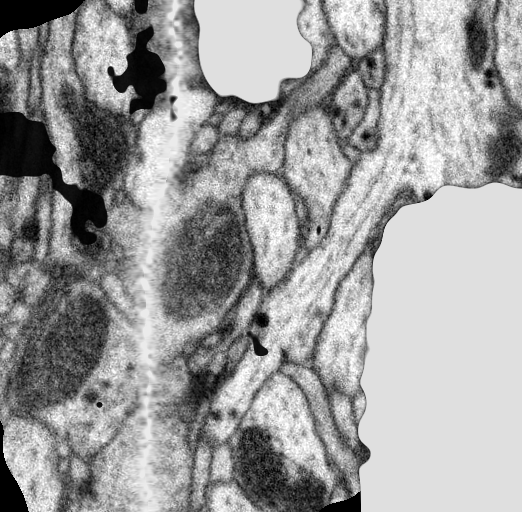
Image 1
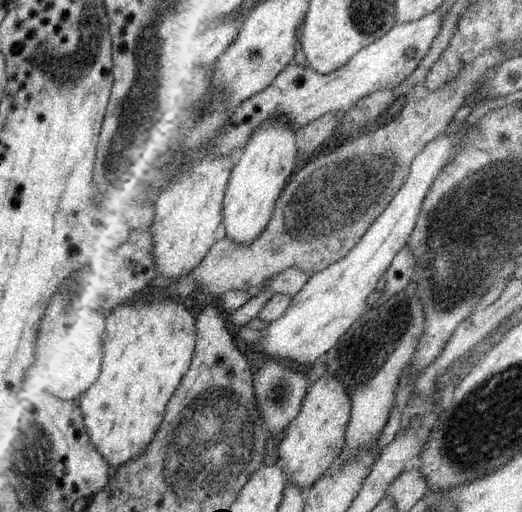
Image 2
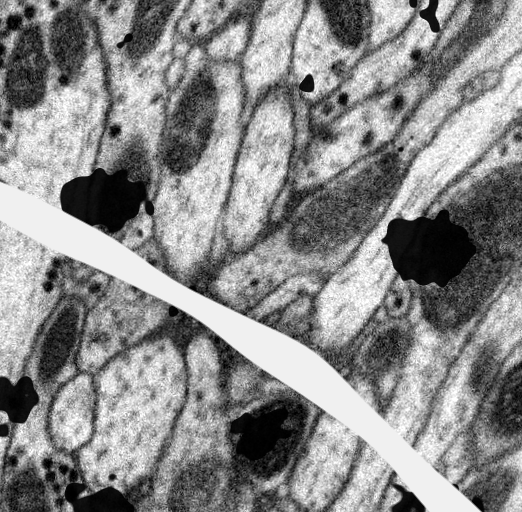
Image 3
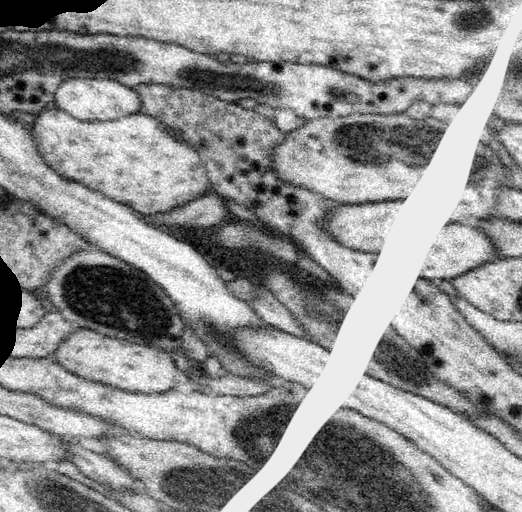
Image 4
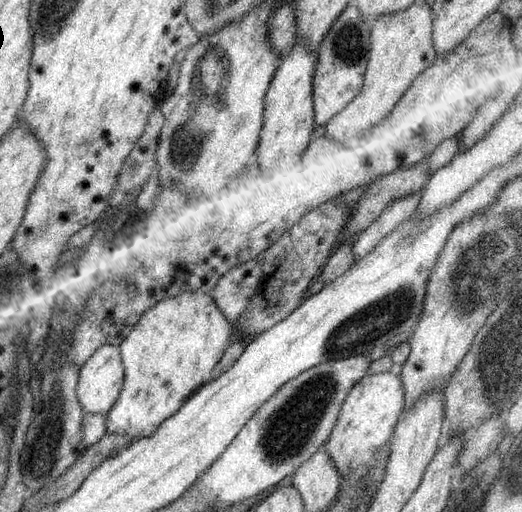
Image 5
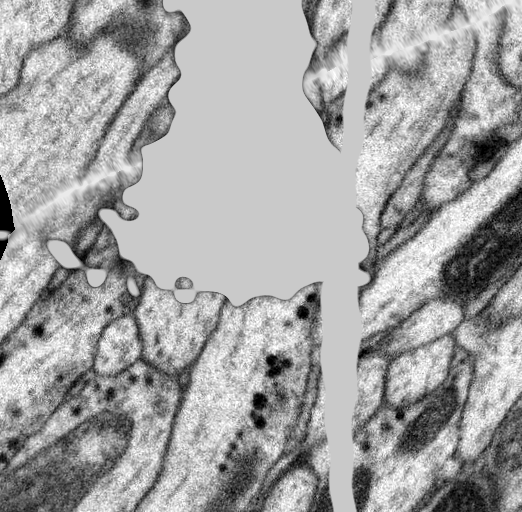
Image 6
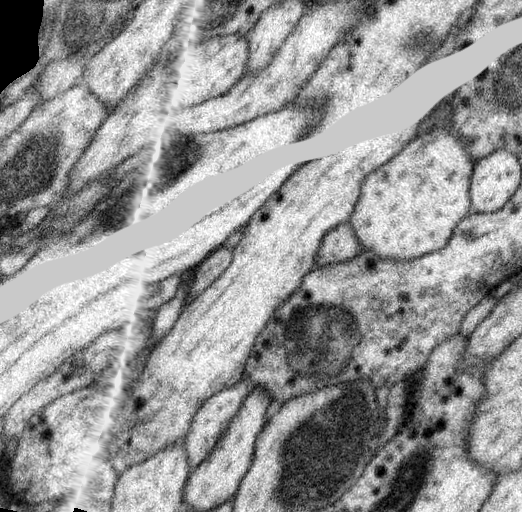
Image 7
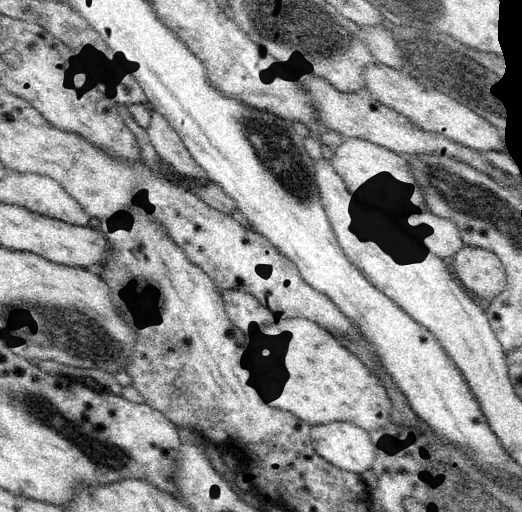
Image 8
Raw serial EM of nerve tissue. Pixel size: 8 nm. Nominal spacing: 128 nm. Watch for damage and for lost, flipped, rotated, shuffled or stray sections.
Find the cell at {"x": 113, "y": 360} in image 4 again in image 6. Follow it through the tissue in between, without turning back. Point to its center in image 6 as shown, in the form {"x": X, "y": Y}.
{"x": 410, "y": 377}

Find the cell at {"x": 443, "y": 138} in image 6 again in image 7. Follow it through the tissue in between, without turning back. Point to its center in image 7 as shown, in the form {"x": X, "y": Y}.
{"x": 208, "y": 272}

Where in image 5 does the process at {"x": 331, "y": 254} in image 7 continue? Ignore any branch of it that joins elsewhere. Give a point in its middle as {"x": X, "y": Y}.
{"x": 233, "y": 292}

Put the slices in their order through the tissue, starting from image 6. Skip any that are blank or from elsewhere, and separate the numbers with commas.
6, 7, 8, 5, 4, 3, 2, 1

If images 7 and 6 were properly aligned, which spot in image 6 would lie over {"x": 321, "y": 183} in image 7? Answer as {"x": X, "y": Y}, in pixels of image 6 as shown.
{"x": 264, "y": 306}

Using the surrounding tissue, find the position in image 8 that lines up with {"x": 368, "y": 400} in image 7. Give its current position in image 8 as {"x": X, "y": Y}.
{"x": 92, "y": 352}

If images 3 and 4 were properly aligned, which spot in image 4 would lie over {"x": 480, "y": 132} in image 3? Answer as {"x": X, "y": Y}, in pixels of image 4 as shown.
{"x": 473, "y": 461}

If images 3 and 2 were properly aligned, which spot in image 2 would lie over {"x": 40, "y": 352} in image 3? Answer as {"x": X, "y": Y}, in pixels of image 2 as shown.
{"x": 46, "y": 299}

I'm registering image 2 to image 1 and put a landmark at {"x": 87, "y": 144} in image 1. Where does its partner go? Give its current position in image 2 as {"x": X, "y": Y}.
{"x": 371, "y": 374}

